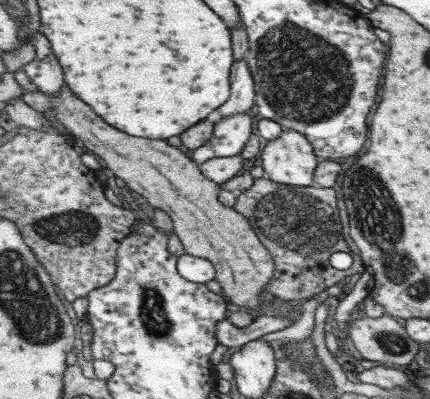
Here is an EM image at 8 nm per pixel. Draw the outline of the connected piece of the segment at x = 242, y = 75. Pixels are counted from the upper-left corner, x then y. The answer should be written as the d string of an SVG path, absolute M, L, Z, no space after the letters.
M246 59L234 62L234 70L230 77L232 93L226 106L222 106L222 116L247 113L256 104L256 83Z

